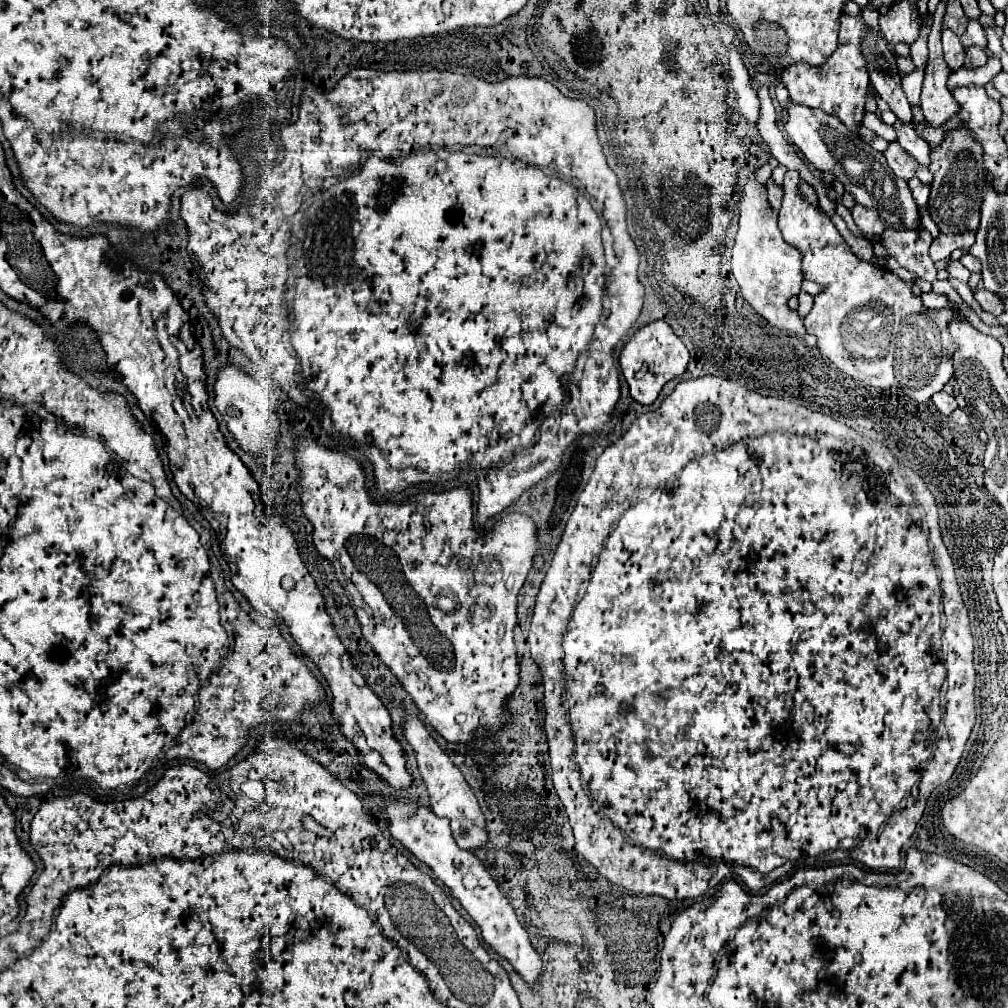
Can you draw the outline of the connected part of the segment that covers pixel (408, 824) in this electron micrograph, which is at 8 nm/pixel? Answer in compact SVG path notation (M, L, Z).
M382 798L382 800L384 800L384 806L380 812L388 822L388 830L392 838L402 842L402 846L406 846L420 862L432 868L432 872L450 888L452 896L460 900L464 910L480 926L482 940L490 944L500 956L504 956L526 982L534 982L542 972L542 962L538 952L530 944L530 936L526 928L518 922L514 908L498 890L494 878L486 872L484 864L476 858L476 854L472 850L470 852L462 850L454 842L454 836L446 818L438 818L432 814L430 808L418 806L412 802L394 800L394 798Z

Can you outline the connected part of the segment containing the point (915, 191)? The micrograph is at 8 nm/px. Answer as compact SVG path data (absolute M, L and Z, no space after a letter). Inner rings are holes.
M912 178L912 180L908 182L908 186L910 186L912 196L914 196L914 200L918 202L918 206L920 206L920 208L924 208L924 206L926 206L926 202L928 202L930 186L928 186L928 184L922 184L918 178Z

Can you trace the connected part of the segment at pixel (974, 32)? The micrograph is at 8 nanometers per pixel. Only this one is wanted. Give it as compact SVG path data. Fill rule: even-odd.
M970 20L970 22L968 22L968 28L966 28L966 31L960 37L960 41L965 48L975 45L985 49L987 46L985 30L976 20Z

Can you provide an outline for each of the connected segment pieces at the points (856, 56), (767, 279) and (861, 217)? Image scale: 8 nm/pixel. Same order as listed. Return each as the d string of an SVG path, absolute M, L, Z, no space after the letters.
M842 16L840 18L840 34L838 34L838 50L826 60L824 66L814 68L808 64L794 64L782 72L782 80L790 90L790 98L802 106L820 108L826 114L834 114L840 122L856 130L864 116L864 96L868 88L868 72L866 62L860 52L860 38L866 32L866 24L862 16Z
M752 174L746 182L744 198L740 202L740 228L736 230L736 242L732 248L732 274L738 280L746 302L752 304L752 308L764 320L768 320L780 330L806 334L804 322L798 312L788 308L788 300L800 294L802 254L782 240L782 234L776 226L776 218L778 214L770 208L766 200L766 188L762 188Z
M856 204L856 206L852 208L852 218L854 218L856 226L858 226L864 234L880 234L880 232L884 232L884 228L886 228L886 224L878 218L876 210L868 210L868 208L860 206L860 204Z

